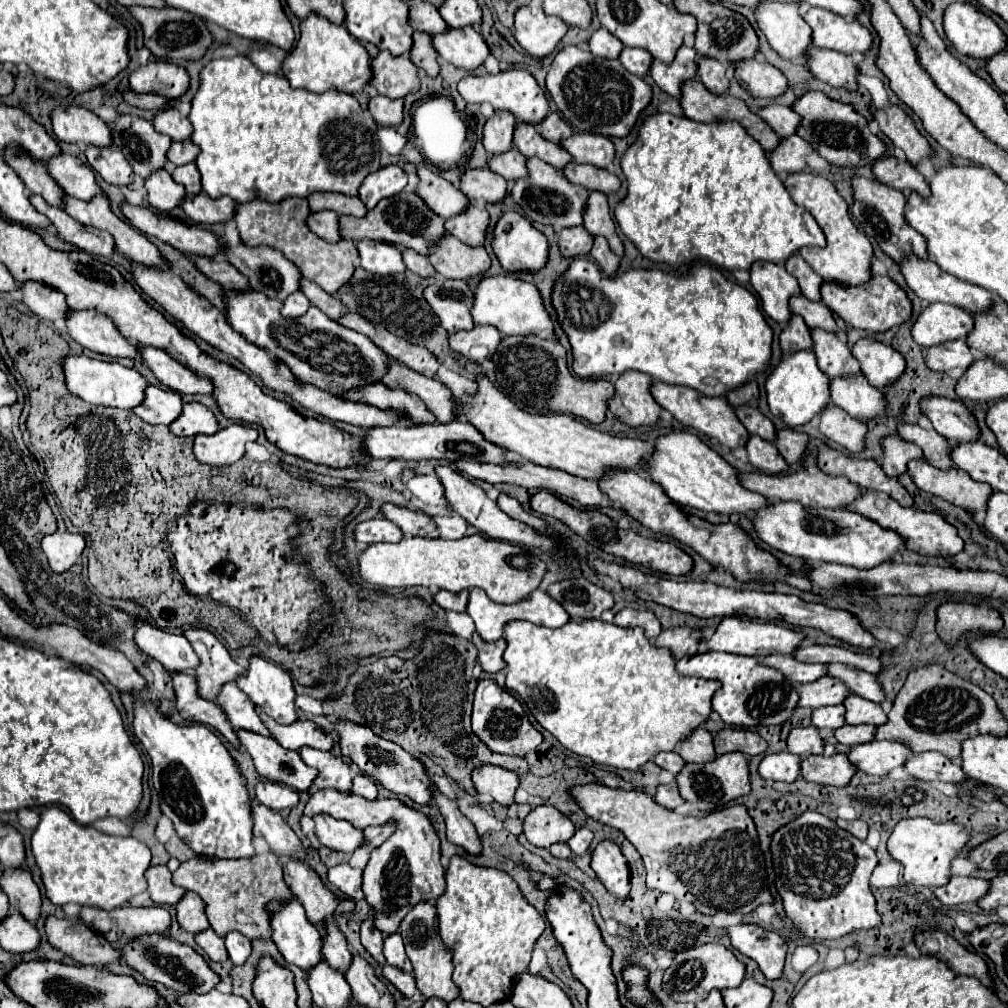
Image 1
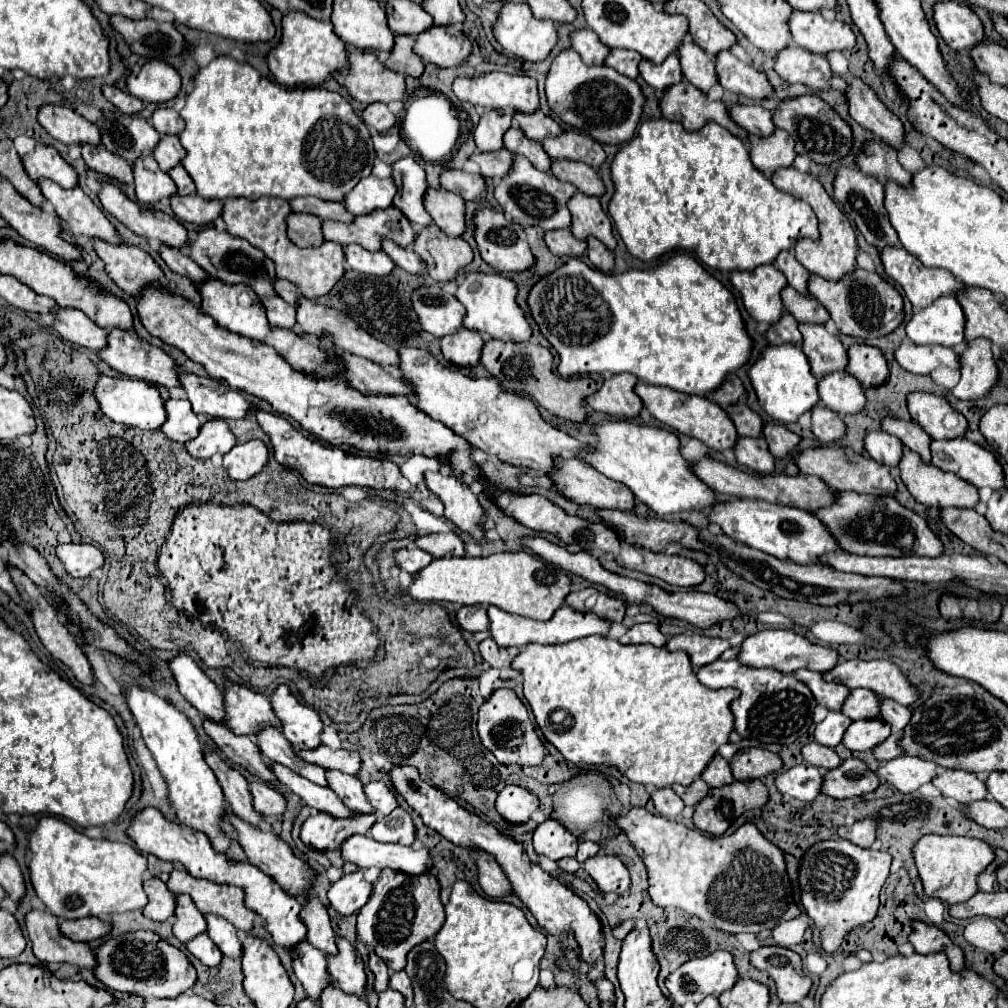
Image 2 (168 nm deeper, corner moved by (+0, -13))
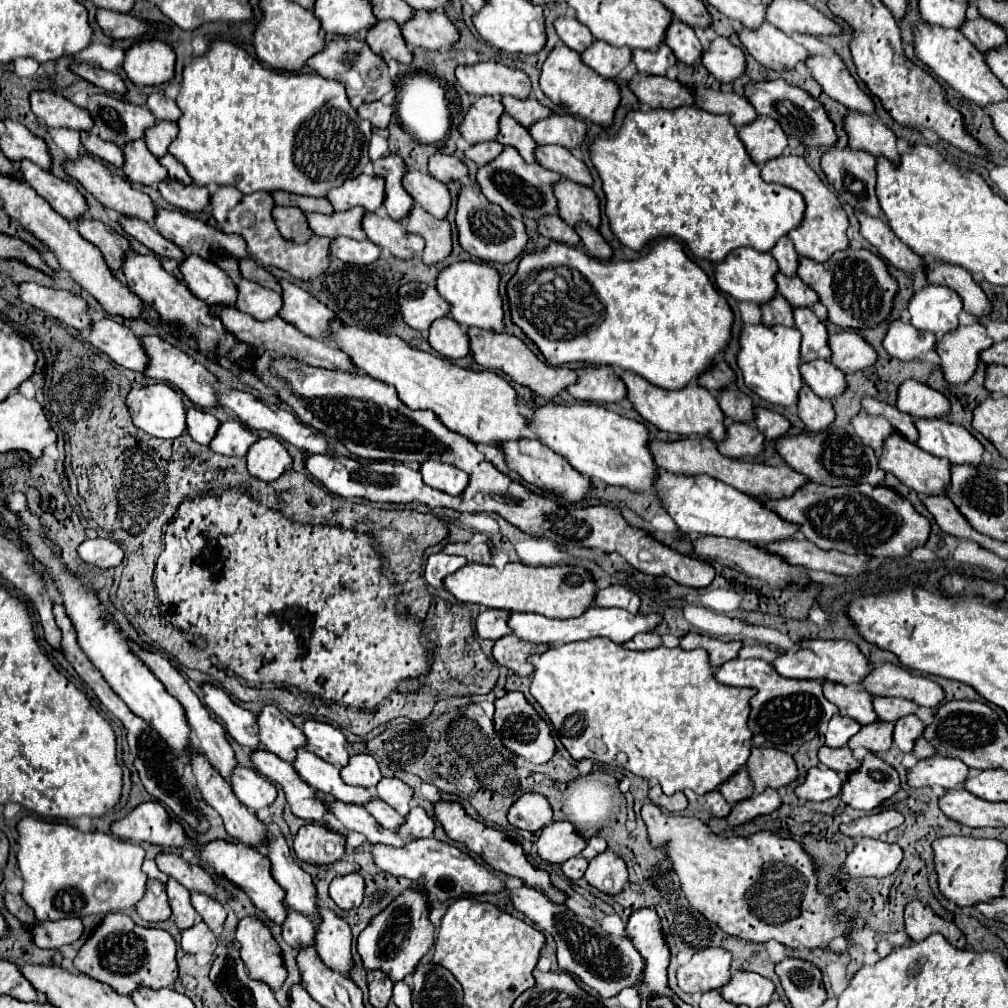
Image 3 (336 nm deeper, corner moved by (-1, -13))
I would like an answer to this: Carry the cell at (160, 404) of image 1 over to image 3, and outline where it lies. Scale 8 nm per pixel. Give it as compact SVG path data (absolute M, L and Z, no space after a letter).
M190 407L186 409L186 433L196 441L206 445L208 439L212 439L212 435L216 433L218 427L218 419L198 407Z

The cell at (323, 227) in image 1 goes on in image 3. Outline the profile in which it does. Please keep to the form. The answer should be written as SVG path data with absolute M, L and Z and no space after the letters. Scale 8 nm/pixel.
M274 207L274 221L284 239L292 243L306 243L314 233L308 225L308 217L298 207Z

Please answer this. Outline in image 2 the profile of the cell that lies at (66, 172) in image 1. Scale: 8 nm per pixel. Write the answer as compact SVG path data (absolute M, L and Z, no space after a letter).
M35 143L35 149L33 153L29 155L23 155L21 157L23 161L23 167L27 171L27 175L37 181L39 177L47 177L55 183L59 183L61 187L75 187L77 185L77 171L67 165L59 151L53 149L51 145L45 145L45 143Z

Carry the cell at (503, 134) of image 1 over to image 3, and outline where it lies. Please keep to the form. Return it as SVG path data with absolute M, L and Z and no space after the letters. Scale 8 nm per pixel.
M480 97L470 107L470 111L466 113L466 117L458 129L470 145L494 141L500 131L500 117L502 115L504 115L504 105L500 99Z

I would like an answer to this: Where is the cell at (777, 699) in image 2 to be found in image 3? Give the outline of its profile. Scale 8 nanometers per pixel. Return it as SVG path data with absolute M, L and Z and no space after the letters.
M732 659L714 671L714 677L722 685L752 687L756 695L750 699L750 719L748 729L752 733L764 735L772 745L794 745L800 747L814 739L822 723L828 723L836 715L836 707L822 695L820 681L812 679L788 679L776 675L772 665L762 659Z

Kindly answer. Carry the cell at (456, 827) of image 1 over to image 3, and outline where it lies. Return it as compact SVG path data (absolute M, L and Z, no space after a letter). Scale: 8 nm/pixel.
M520 885L516 889L506 887L504 893L510 897L516 911L524 913L530 921L534 921L540 929L548 931L556 945L558 945L558 969L564 973L570 973L578 977L582 983L592 987L600 997L612 997L624 987L632 987L640 983L640 971L644 967L644 961L640 959L638 951L632 949L630 939L616 939L608 933L604 933L598 923L594 923L588 917L580 917L574 911L570 911L566 905L554 905L548 899L544 899L542 893L528 889L526 885Z

